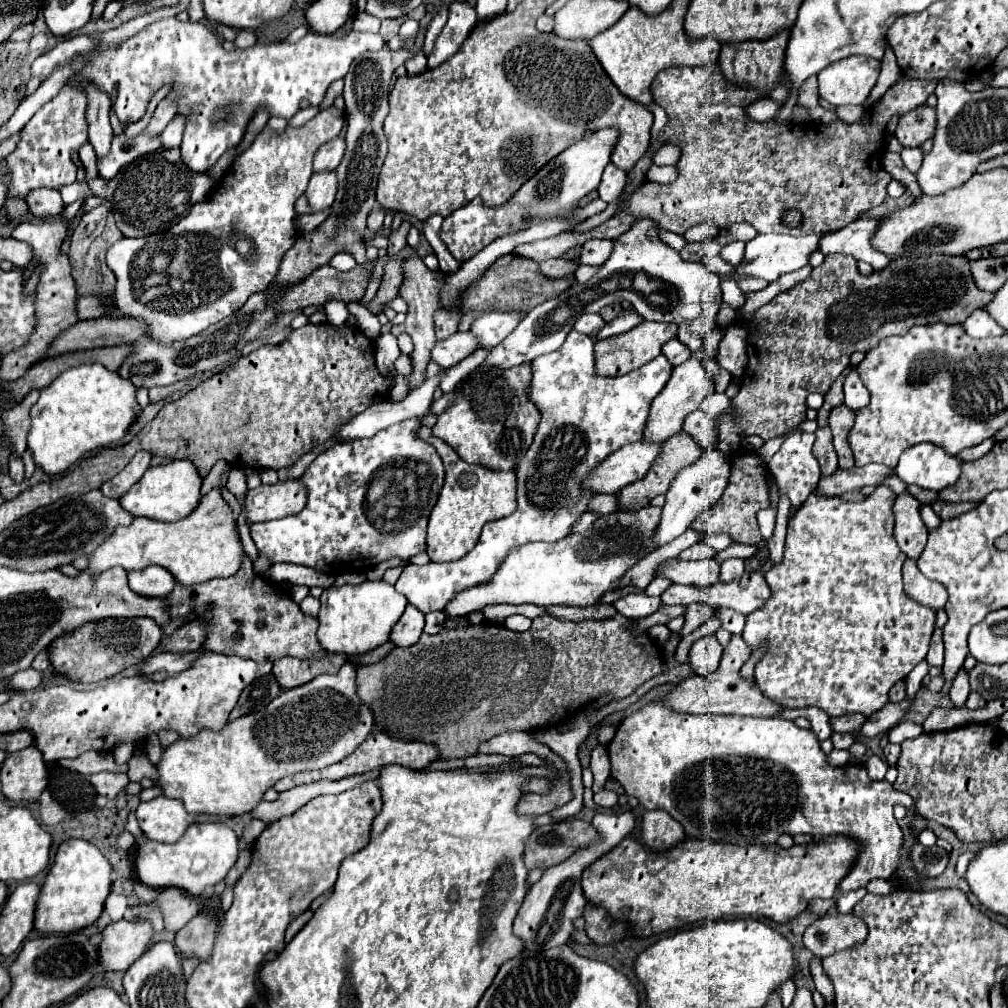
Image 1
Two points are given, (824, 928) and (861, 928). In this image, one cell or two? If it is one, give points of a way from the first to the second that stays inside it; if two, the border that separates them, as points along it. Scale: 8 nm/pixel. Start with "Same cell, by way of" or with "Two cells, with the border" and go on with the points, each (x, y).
Same cell, by way of (828, 925), (842, 937)

